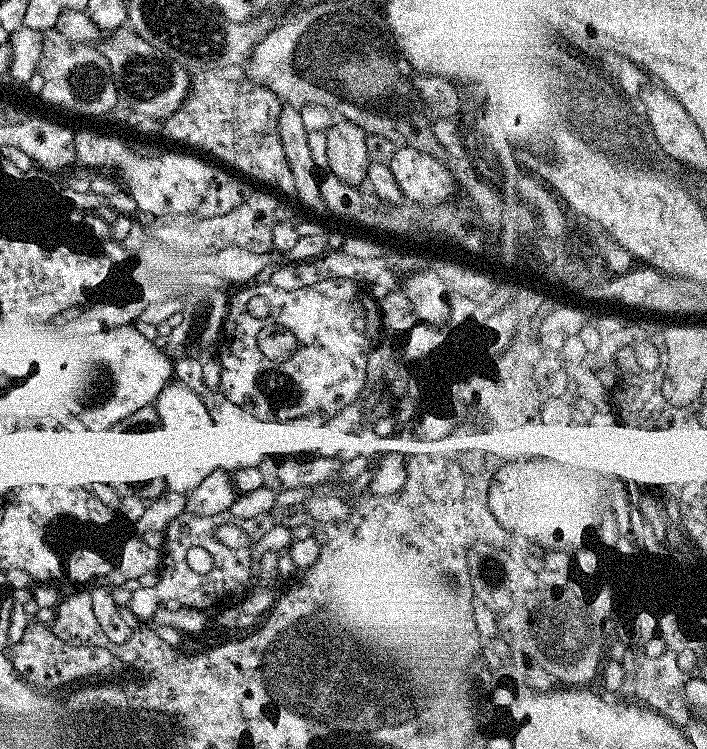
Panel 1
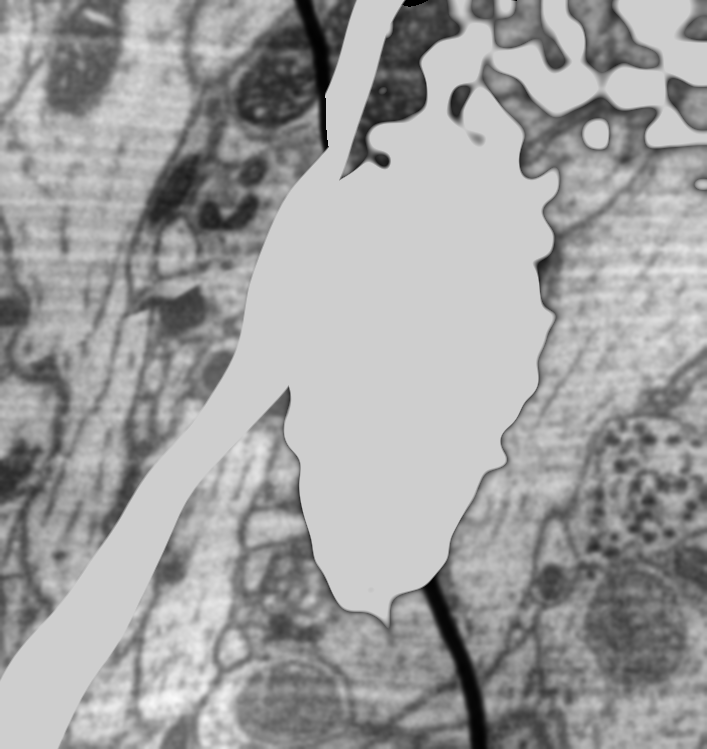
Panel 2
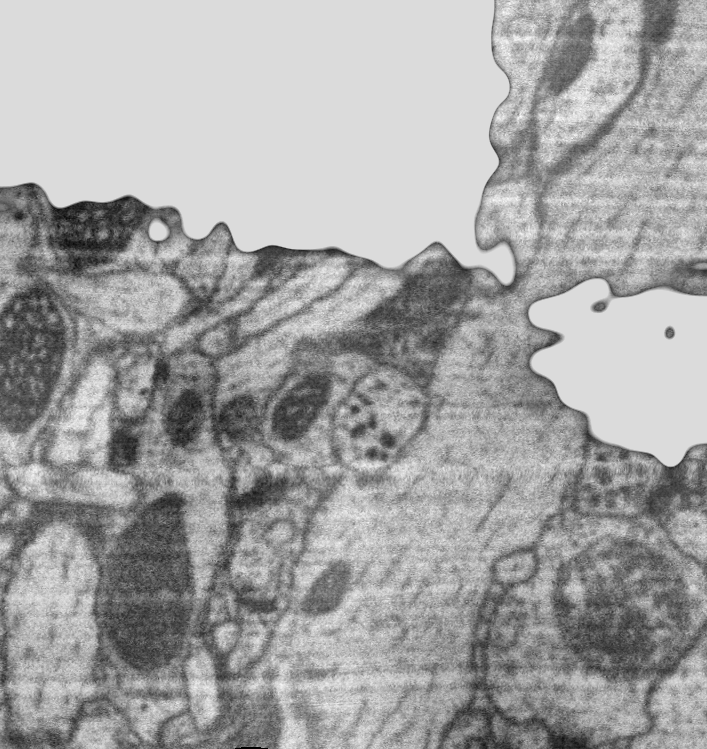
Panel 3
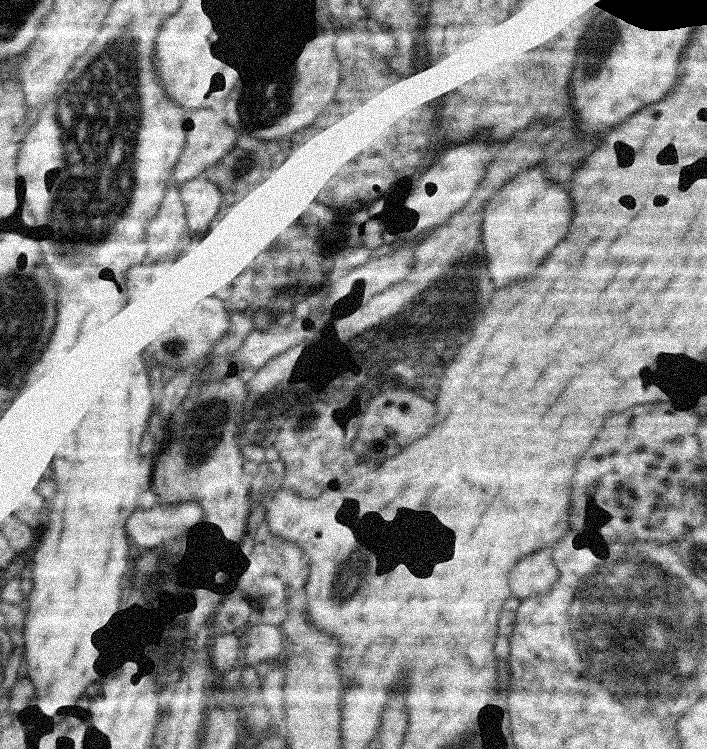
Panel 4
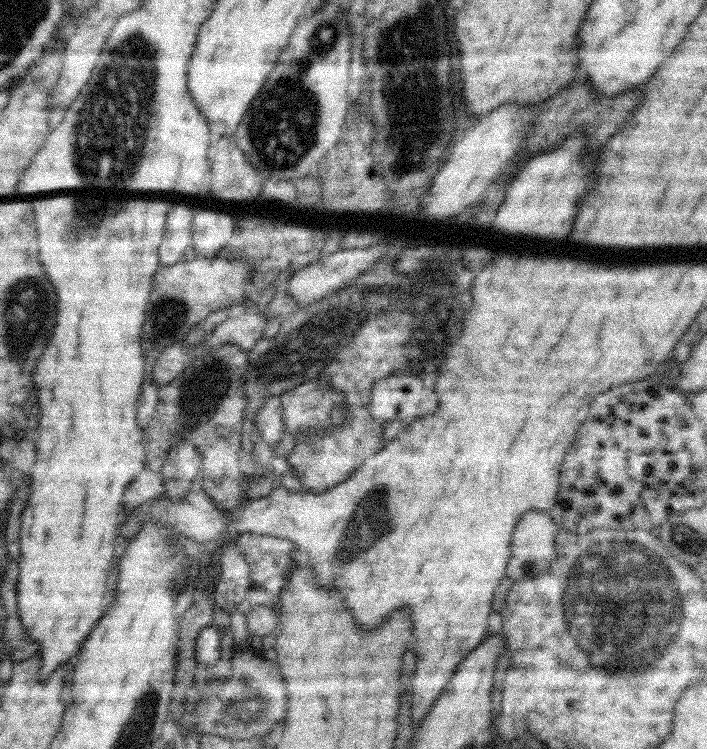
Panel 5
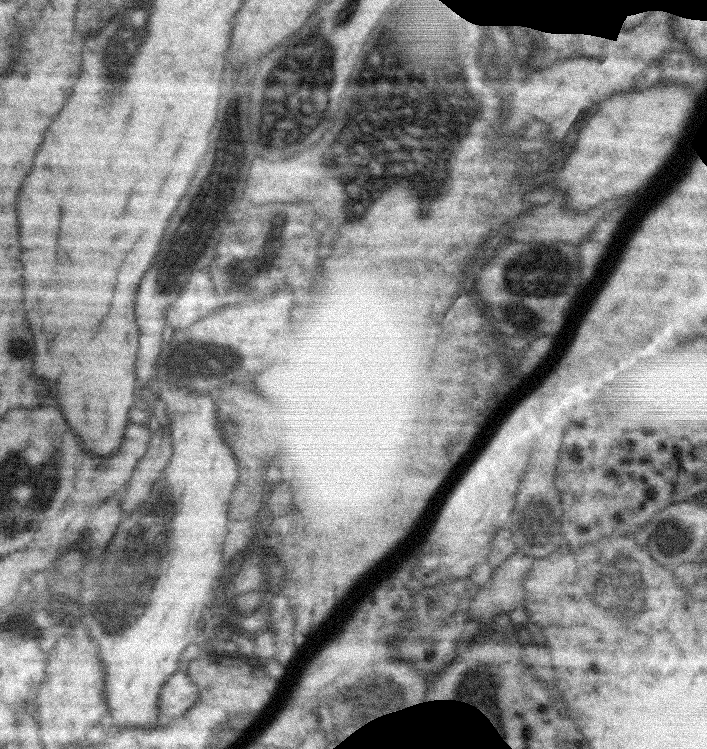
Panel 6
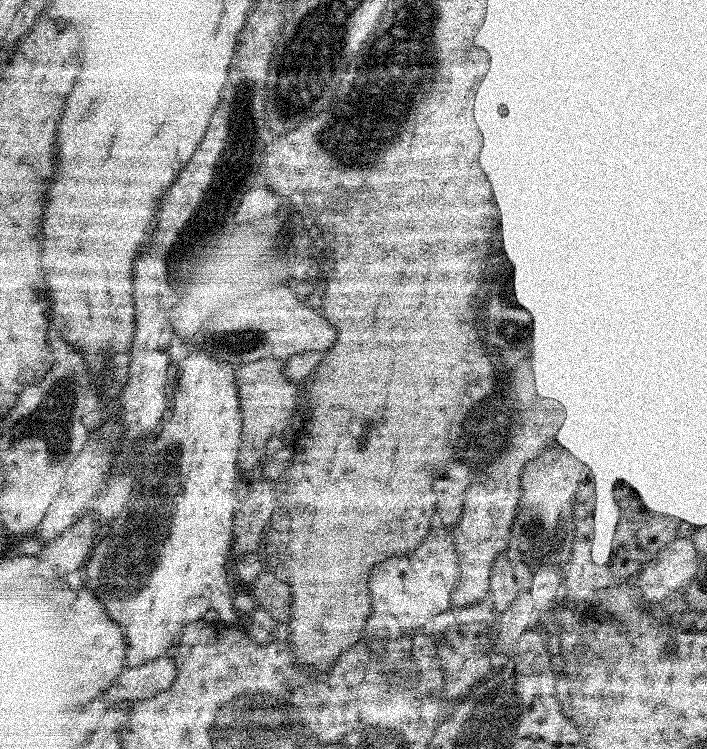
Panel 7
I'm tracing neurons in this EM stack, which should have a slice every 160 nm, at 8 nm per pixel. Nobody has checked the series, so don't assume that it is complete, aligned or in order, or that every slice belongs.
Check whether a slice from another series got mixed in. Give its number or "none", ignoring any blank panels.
1

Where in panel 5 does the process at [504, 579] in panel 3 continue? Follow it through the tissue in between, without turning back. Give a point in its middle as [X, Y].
[533, 551]

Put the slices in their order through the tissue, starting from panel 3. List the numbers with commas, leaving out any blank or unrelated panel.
3, 4, 5, 2, 6, 7

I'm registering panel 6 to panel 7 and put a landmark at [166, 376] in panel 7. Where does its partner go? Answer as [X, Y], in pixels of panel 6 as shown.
[164, 394]

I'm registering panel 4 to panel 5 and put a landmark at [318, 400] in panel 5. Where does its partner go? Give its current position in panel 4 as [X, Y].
[324, 427]

